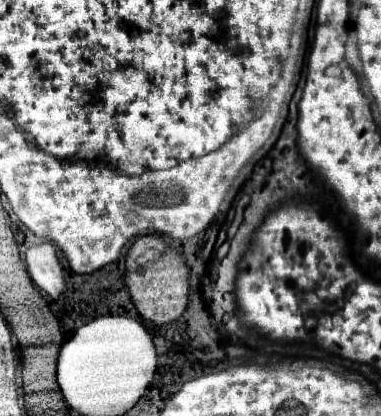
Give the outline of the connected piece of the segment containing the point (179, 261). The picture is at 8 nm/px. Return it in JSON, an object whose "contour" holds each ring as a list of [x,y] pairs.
{"contour":[[[140,236],[126,258],[126,286],[142,314],[142,318],[154,324],[166,324],[178,320],[188,306],[190,292],[190,268],[186,260],[164,242],[160,236]]]}

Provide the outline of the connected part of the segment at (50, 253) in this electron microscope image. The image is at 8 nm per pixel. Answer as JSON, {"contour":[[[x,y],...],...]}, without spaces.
{"contour":[[[50,242],[30,246],[26,250],[28,274],[36,288],[46,292],[52,298],[58,298],[64,292],[64,274],[56,256],[56,248]]]}

